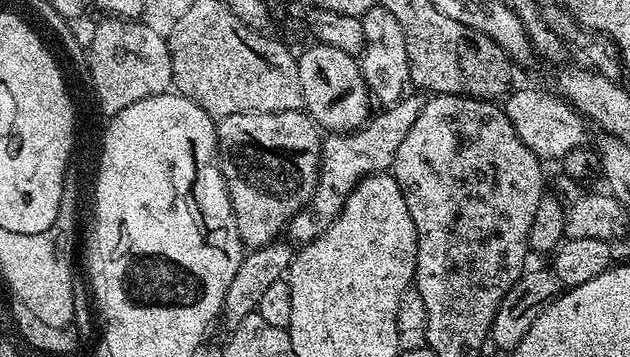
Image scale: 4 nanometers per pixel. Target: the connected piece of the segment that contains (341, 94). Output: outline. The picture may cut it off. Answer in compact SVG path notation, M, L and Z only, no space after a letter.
M323 44L311 45L304 51L299 51L296 60L304 110L321 131L343 132L358 129L370 117L370 95L359 61L353 55L341 52L339 48L330 48Z

